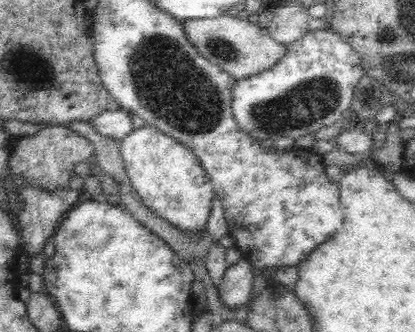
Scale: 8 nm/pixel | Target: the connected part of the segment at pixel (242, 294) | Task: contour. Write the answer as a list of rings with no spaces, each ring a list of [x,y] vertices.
[[[243,256],[227,266],[218,288],[220,301],[229,308],[241,308],[251,298],[254,282],[254,266]]]

